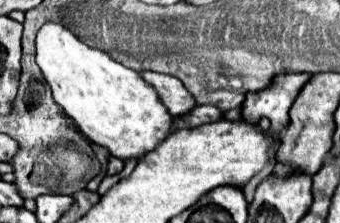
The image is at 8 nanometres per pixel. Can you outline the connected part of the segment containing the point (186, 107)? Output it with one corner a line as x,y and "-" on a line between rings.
145,71
141,75
155,87
155,91
159,93
159,99
163,101
163,105
169,109
173,117
183,117
197,105
191,93
183,87
179,79
171,75
159,75
153,71

